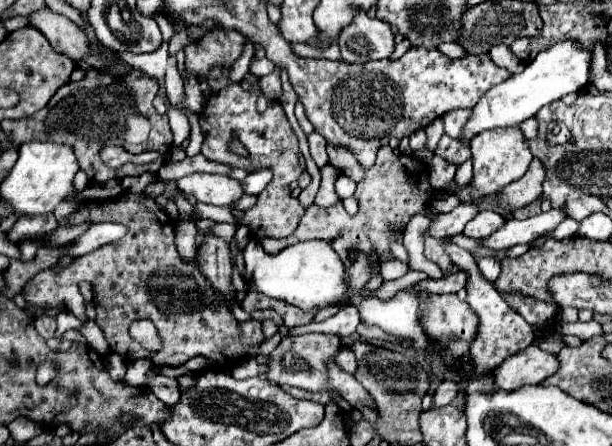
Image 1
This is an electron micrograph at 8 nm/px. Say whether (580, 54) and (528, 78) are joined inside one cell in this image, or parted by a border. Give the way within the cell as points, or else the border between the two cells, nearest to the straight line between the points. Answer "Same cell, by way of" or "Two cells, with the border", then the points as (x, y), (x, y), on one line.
Same cell, by way of (548, 68)

